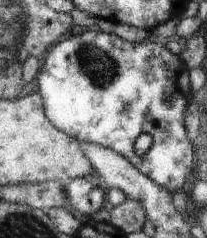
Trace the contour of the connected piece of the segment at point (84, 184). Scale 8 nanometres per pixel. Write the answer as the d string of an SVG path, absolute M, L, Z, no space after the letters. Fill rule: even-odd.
M73 179L65 183L63 187L65 197L73 209L77 209L81 215L91 217L101 208L106 206L106 188L95 185L89 179Z

